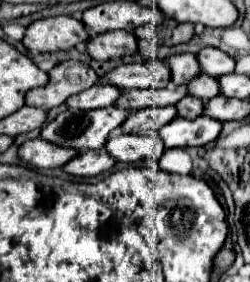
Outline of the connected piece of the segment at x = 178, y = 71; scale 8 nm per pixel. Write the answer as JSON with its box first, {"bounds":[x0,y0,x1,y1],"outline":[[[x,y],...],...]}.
{"bounds":[166,53,200,85],"outline":[[[192,53],[172,55],[166,59],[166,63],[172,69],[172,81],[176,85],[186,85],[196,75],[200,75],[200,63],[196,63],[196,55],[192,55]]]}

